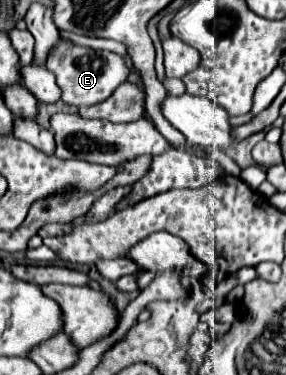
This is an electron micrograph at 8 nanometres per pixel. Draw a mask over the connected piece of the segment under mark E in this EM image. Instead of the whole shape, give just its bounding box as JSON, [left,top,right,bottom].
[47,40,129,106]

